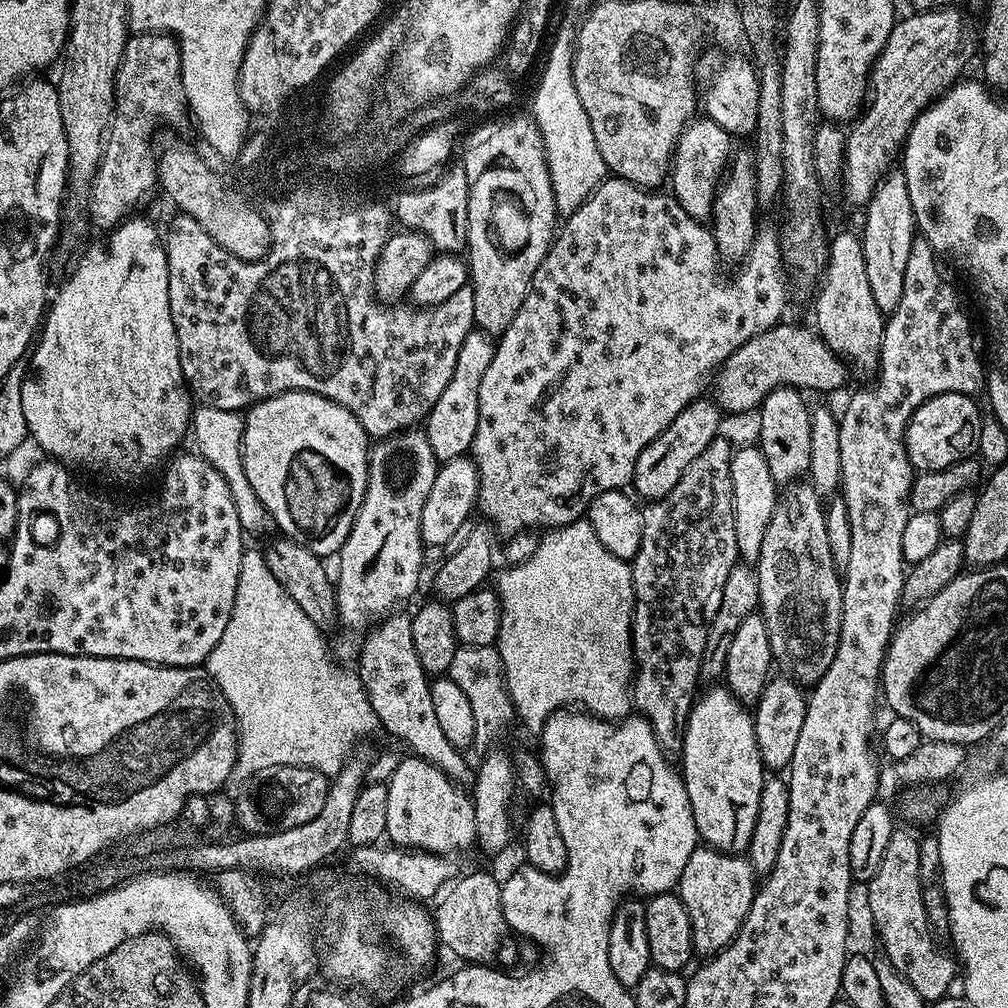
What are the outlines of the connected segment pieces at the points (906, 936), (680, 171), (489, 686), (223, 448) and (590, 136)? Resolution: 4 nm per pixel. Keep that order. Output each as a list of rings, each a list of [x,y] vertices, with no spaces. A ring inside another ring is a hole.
[[[897,830],[890,834],[890,843],[882,854],[882,866],[878,874],[867,881],[868,908],[872,911],[872,924],[880,935],[882,955],[922,994],[925,1002],[941,1000],[949,995],[952,979],[957,979],[958,964],[951,955],[936,952],[937,941],[926,918],[926,906],[922,906],[922,886],[918,878],[918,854],[920,841],[908,832]]]
[[[707,118],[693,119],[680,135],[680,141],[676,143],[676,153],[672,155],[670,169],[670,192],[684,207],[686,214],[696,220],[704,222],[712,215],[716,190],[722,183],[722,177],[734,152],[732,143],[733,137],[722,126]]]
[[[491,644],[486,646],[457,647],[454,659],[446,673],[458,687],[466,693],[470,707],[474,709],[474,726],[476,727],[475,747],[488,750],[493,747],[492,739],[504,732],[504,727],[514,720],[512,700],[508,696],[508,688],[504,684],[504,667],[500,661],[500,653]]]
[[[200,406],[193,411],[190,425],[191,439],[196,439],[195,451],[203,460],[210,462],[222,478],[226,478],[226,486],[230,486],[230,495],[234,498],[234,510],[238,510],[238,522],[245,533],[260,532],[269,527],[270,517],[266,506],[254,494],[254,486],[250,486],[250,478],[246,478],[244,469],[244,416],[240,412],[227,412],[207,406]]]
[[[568,18],[559,26],[534,96],[532,113],[532,119],[543,138],[556,208],[564,216],[576,210],[608,174],[605,159],[598,151],[594,132],[590,127],[589,115],[583,109],[578,90],[574,87],[573,58],[576,53],[577,31],[578,24],[575,19]]]

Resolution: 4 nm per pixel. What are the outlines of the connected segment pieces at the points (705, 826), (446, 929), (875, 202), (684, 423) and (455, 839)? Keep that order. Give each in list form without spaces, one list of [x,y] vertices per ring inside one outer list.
[[[727,687],[709,688],[712,689],[693,703],[688,724],[684,728],[684,785],[694,814],[697,837],[707,847],[716,848],[719,852],[744,854],[748,851],[750,834],[754,834],[754,818],[758,818],[758,798],[762,798],[766,769],[758,750],[758,738],[754,734],[753,713]]]
[[[468,872],[462,876],[453,879],[443,895],[435,901],[436,938],[458,959],[469,960],[472,963],[469,965],[488,966],[491,965],[488,964],[491,960],[508,956],[512,952],[511,946],[508,945],[510,929],[502,910],[501,881],[495,880],[488,872]]]
[[[889,171],[888,175],[881,179],[875,194],[868,199],[866,211],[868,213],[864,216],[864,232],[862,231],[866,278],[870,281],[870,290],[874,293],[874,300],[878,302],[880,312],[890,314],[894,310],[898,310],[898,302],[902,302],[902,286],[906,283],[906,262],[910,259],[912,244],[918,238],[916,215],[912,209],[903,171]]]
[[[697,398],[688,404],[680,411],[678,418],[674,418],[674,422],[670,422],[670,426],[666,426],[666,430],[662,430],[662,434],[658,434],[658,438],[654,438],[642,454],[638,454],[631,483],[631,487],[636,488],[637,497],[645,496],[645,501],[651,502],[670,494],[670,490],[678,486],[678,478],[686,474],[686,466],[690,466],[690,462],[694,462],[694,458],[698,458],[698,454],[702,454],[702,450],[706,450],[706,446],[710,446],[712,439],[721,431],[720,405],[711,399],[704,399]]]
[[[409,755],[394,770],[387,786],[386,836],[393,845],[421,852],[457,854],[476,844],[472,797],[465,789],[453,784],[438,766]]]

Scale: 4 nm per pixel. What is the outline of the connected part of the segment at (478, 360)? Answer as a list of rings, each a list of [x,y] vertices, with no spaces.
[[[473,330],[466,334],[462,350],[458,350],[458,362],[454,362],[454,374],[446,390],[442,390],[438,402],[428,411],[423,432],[427,434],[430,450],[434,450],[437,461],[443,462],[465,455],[474,442],[478,430],[478,390],[482,387],[482,377],[496,353],[493,337],[487,332]]]

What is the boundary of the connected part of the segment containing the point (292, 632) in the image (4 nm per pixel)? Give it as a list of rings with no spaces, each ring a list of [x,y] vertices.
[[[245,547],[242,554],[242,567],[238,570],[238,594],[234,594],[232,617],[230,622],[226,622],[226,630],[222,630],[222,638],[218,642],[218,646],[214,646],[214,650],[208,655],[206,661],[208,675],[220,687],[221,694],[230,702],[236,715],[238,743],[236,745],[236,765],[232,771],[233,781],[247,782],[251,776],[270,766],[306,766],[318,770],[323,776],[334,777],[343,770],[344,764],[357,751],[356,743],[363,736],[370,735],[374,730],[377,731],[377,718],[374,710],[371,709],[371,702],[358,672],[334,659],[333,653],[330,651],[330,644],[324,641],[324,636],[322,629],[314,626],[314,622],[310,622],[310,618],[306,618],[302,606],[298,606],[298,602],[294,602],[294,598],[290,598],[290,594],[286,594],[286,590],[282,590],[282,582],[278,582],[278,578],[274,578],[274,574],[270,574],[270,566],[266,566],[263,551],[259,547]]]

